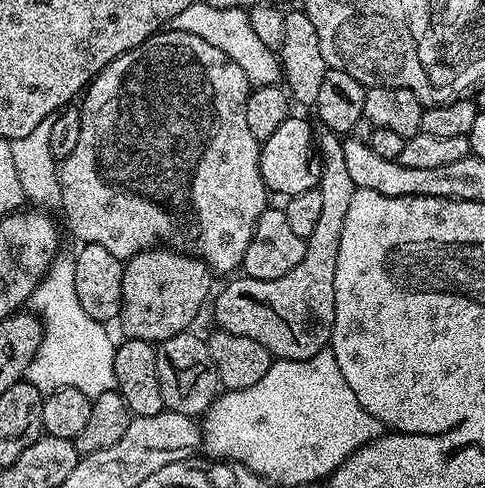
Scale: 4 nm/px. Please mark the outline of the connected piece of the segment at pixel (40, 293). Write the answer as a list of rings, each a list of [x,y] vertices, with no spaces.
[[[56,254],[29,300],[30,310],[43,325],[43,340],[25,379],[44,397],[57,389],[81,389],[81,393],[92,397],[109,393],[116,390],[114,353],[117,343],[111,340],[104,324],[81,309],[81,301],[77,301],[77,284],[73,281],[75,261],[70,254],[63,254]]]

